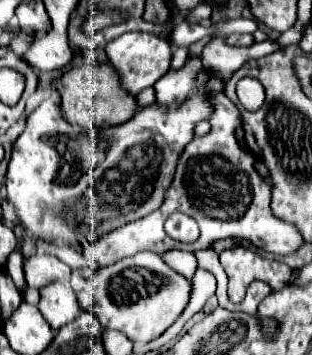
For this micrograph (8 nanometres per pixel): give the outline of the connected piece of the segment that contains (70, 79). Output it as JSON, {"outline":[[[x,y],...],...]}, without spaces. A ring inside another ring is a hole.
{"outline":[[[100,64],[100,66],[80,66],[72,68],[60,78],[64,90],[62,90],[62,112],[68,122],[76,122],[80,126],[116,126],[132,118],[138,110],[136,96],[128,94],[124,88],[120,88],[120,74],[116,74],[114,66]]]}

